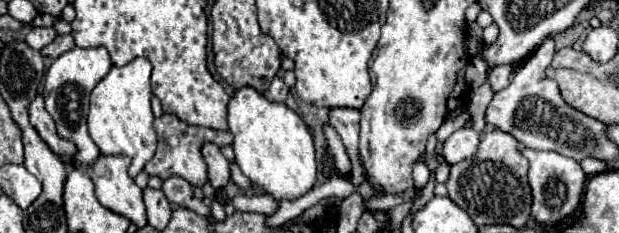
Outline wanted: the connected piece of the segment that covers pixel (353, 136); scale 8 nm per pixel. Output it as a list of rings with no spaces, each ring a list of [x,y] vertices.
[[[333,108],[329,112],[329,124],[339,132],[349,156],[351,156],[351,180],[353,184],[363,182],[363,168],[359,168],[359,152],[357,152],[357,140],[359,140],[359,112],[353,108]]]

